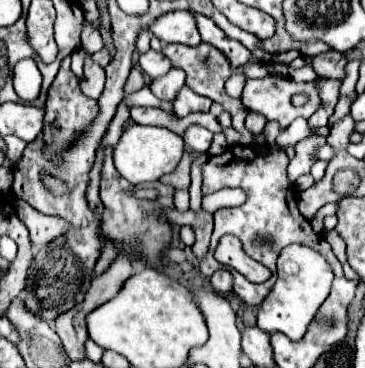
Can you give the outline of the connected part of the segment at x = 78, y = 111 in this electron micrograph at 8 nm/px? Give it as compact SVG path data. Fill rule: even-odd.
M67 56L66 59L62 60L60 71L48 89L46 117L44 117L44 129L42 129L42 139L44 139L44 143L48 143L48 151L46 151L48 159L56 159L56 149L60 151L60 147L68 147L70 139L74 139L74 135L78 135L80 129L88 127L92 103L96 107L96 101L92 101L90 97L86 97L80 91L80 79L72 73L70 66L71 59L70 56Z

